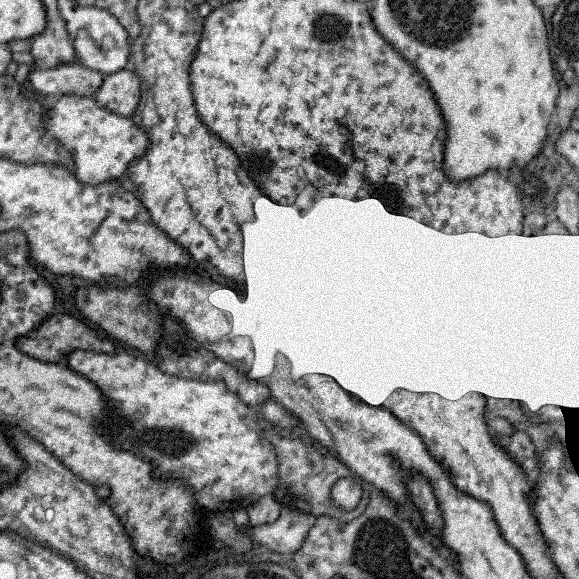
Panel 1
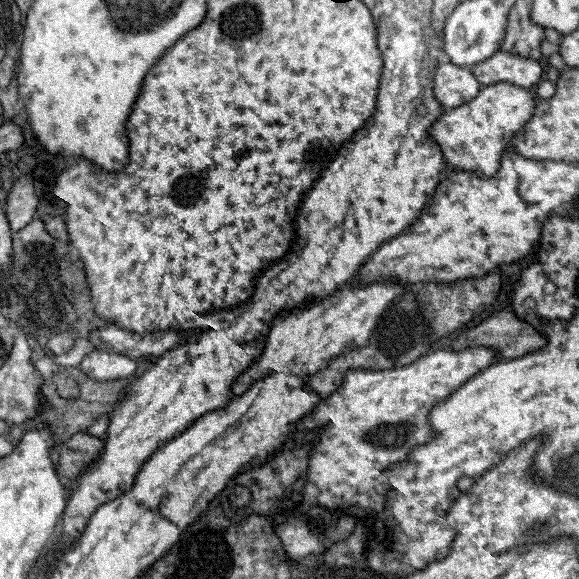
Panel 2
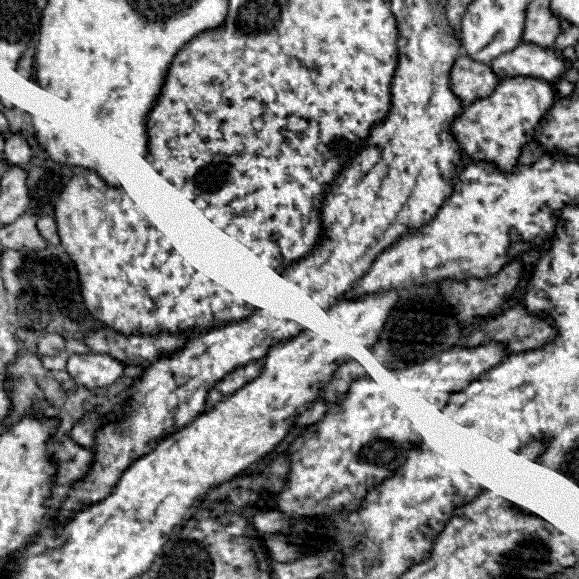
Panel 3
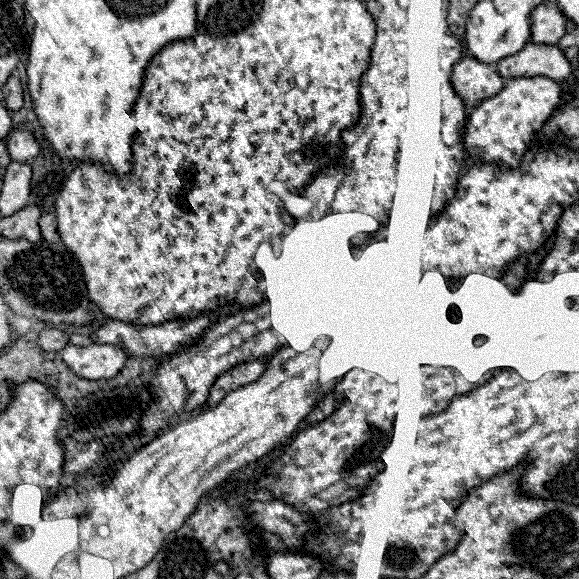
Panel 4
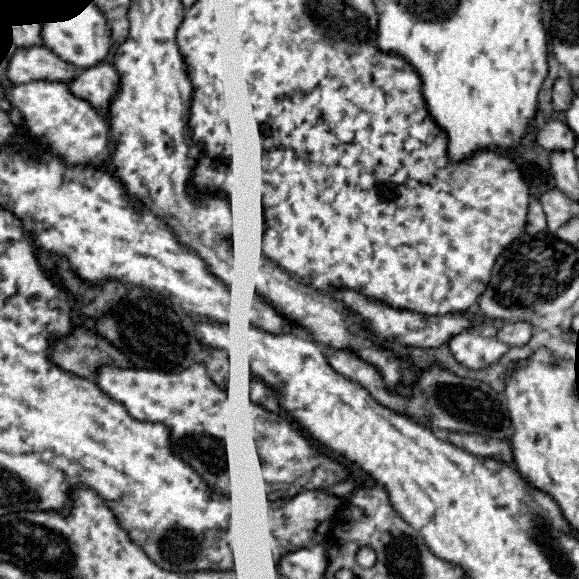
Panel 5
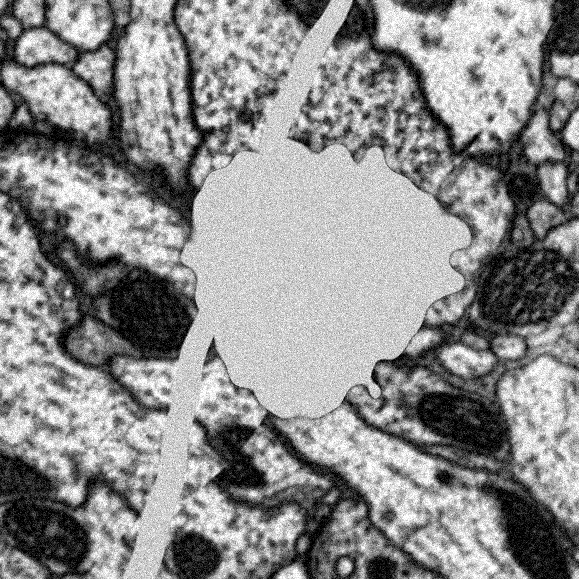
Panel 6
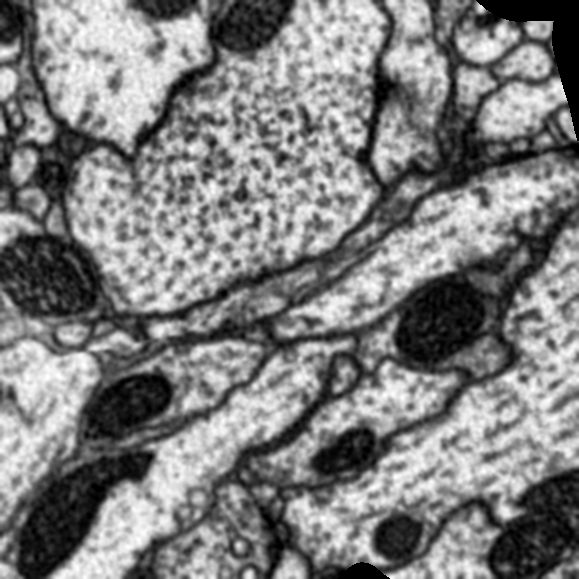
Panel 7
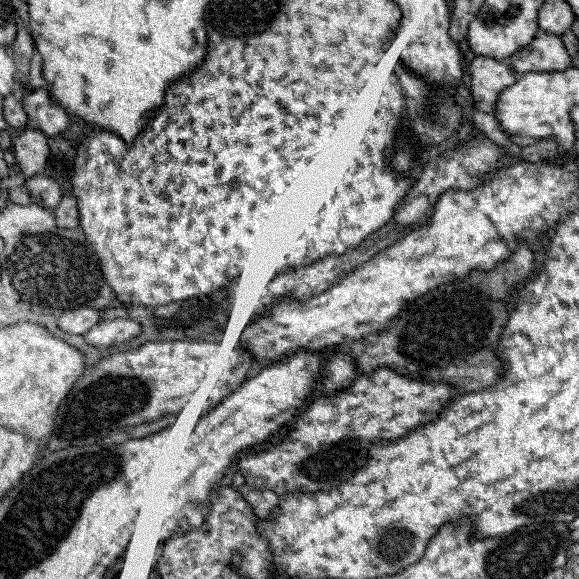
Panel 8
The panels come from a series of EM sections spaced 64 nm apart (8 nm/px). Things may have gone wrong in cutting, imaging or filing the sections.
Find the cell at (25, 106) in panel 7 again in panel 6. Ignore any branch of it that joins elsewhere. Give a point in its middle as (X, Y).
(537, 144)

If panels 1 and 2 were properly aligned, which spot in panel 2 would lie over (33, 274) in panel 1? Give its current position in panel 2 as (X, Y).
(537, 267)

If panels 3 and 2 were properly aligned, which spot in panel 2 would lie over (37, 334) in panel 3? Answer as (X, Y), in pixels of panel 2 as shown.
(52, 332)

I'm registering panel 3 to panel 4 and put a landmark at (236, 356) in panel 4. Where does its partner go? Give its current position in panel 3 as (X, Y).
(228, 363)

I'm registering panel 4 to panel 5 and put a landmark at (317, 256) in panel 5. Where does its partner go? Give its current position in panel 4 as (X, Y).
(249, 248)

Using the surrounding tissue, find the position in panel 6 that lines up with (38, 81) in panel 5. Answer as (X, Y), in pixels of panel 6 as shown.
(46, 66)

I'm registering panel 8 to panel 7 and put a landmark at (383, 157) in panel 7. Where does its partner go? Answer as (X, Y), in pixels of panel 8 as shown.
(399, 157)

